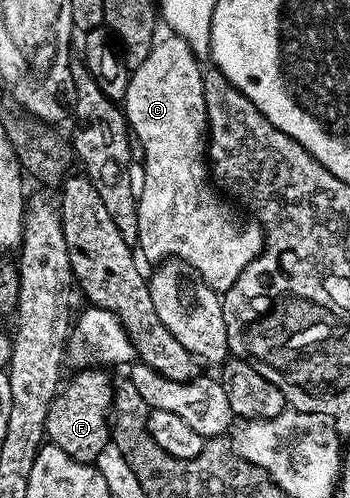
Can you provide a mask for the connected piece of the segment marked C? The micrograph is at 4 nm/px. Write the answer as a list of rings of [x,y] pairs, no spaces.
[[[173,33],[167,34],[167,39],[159,38],[154,46],[150,48],[148,57],[144,57],[144,65],[133,68],[130,72],[130,80],[128,81],[128,93],[124,100],[124,114],[129,130],[132,132],[133,138],[142,146],[142,156],[140,162],[144,169],[144,191],[137,197],[138,201],[138,242],[137,246],[142,247],[142,251],[148,258],[153,261],[162,261],[167,257],[173,257],[175,260],[187,263],[194,270],[194,274],[199,279],[203,279],[208,286],[219,293],[224,293],[228,289],[232,289],[232,285],[236,281],[236,277],[240,277],[240,273],[244,273],[244,269],[249,263],[262,253],[264,246],[264,236],[262,226],[258,220],[253,217],[241,219],[232,208],[231,204],[216,190],[215,184],[212,182],[210,168],[208,166],[208,128],[206,126],[206,102],[204,101],[204,85],[202,84],[203,68],[200,66],[199,60],[195,59],[192,49],[188,45],[188,41],[184,41],[179,35]]]

